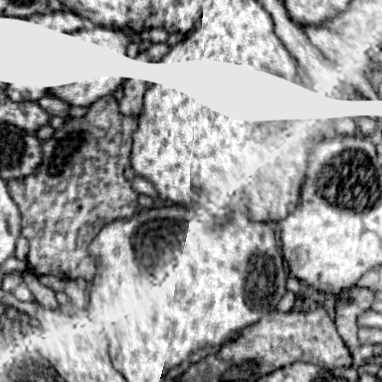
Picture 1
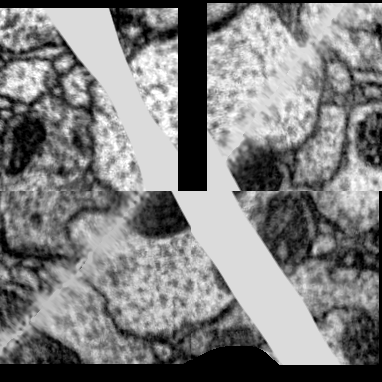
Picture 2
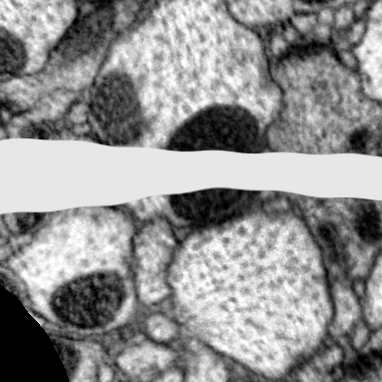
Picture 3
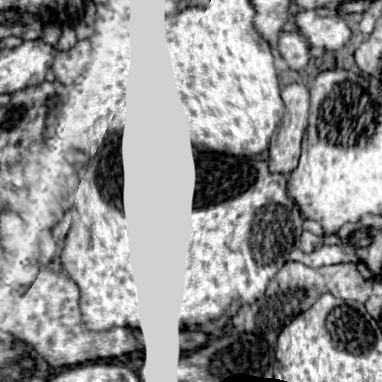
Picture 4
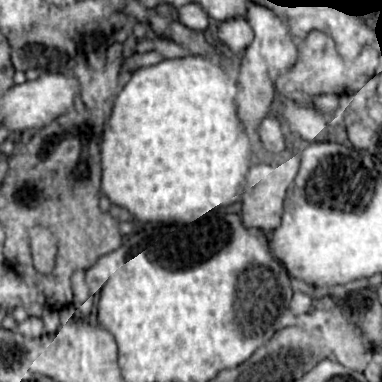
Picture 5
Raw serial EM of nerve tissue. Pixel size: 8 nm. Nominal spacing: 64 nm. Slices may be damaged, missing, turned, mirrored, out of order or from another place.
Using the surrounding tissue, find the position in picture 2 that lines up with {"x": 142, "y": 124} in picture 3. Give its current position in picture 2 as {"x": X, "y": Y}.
{"x": 262, "y": 209}

